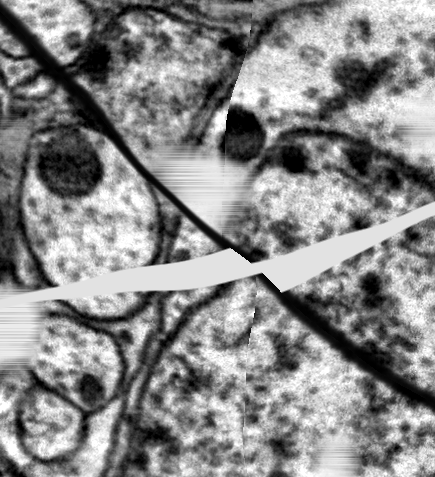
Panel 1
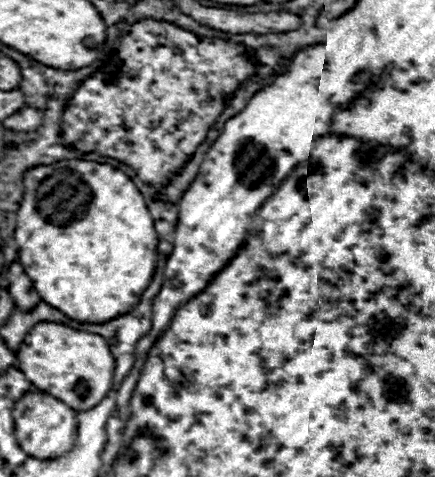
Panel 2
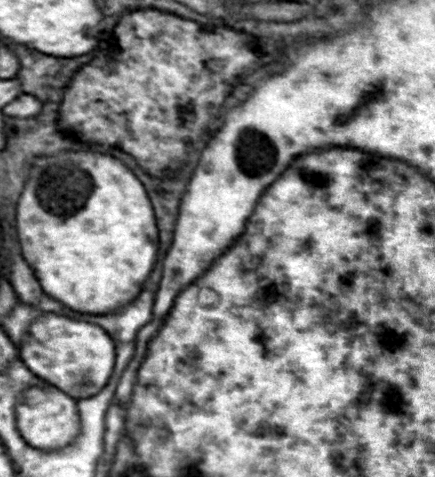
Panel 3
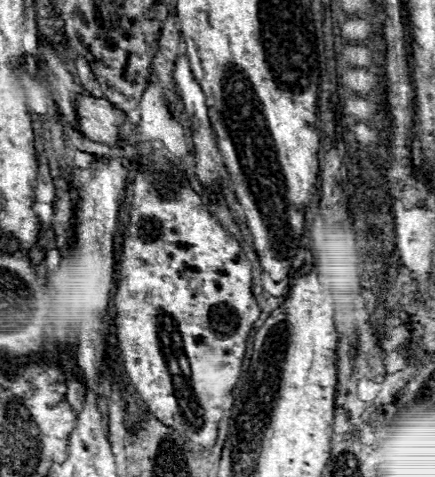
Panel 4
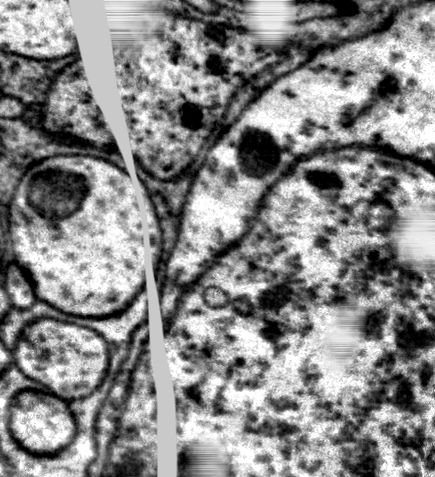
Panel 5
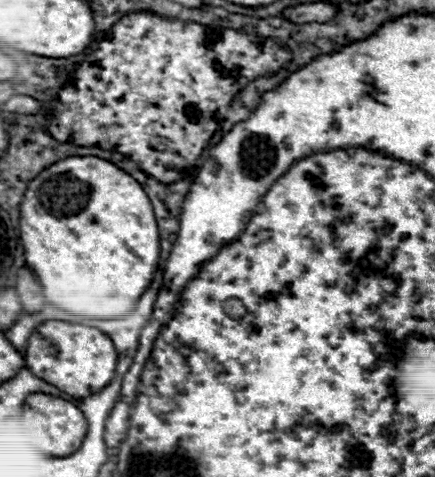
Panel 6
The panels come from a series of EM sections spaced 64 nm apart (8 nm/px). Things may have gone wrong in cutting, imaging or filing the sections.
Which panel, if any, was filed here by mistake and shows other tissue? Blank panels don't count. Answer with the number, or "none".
4

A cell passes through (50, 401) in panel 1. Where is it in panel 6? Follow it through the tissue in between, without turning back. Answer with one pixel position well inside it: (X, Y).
(54, 427)

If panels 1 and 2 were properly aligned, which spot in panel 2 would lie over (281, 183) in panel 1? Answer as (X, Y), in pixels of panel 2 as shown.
(293, 211)

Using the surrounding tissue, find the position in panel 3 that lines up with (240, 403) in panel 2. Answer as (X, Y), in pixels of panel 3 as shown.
(240, 391)

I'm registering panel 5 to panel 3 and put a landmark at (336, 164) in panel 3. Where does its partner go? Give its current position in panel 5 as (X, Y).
(342, 163)

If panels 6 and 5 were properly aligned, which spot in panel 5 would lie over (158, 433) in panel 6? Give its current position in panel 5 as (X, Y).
(149, 434)

